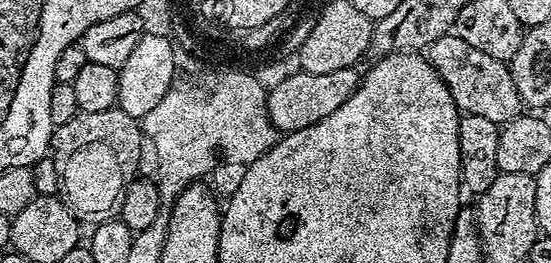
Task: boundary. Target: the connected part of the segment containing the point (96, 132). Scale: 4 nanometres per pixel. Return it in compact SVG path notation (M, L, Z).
M119 107L93 113L78 112L74 115L74 119L70 119L70 123L55 126L52 130L50 155L54 159L54 167L58 167L60 193L68 208L81 218L115 218L122 207L126 187L141 172L140 148L143 145L145 148L146 138L142 132L141 122L135 117L126 115L126 111L122 111Z

